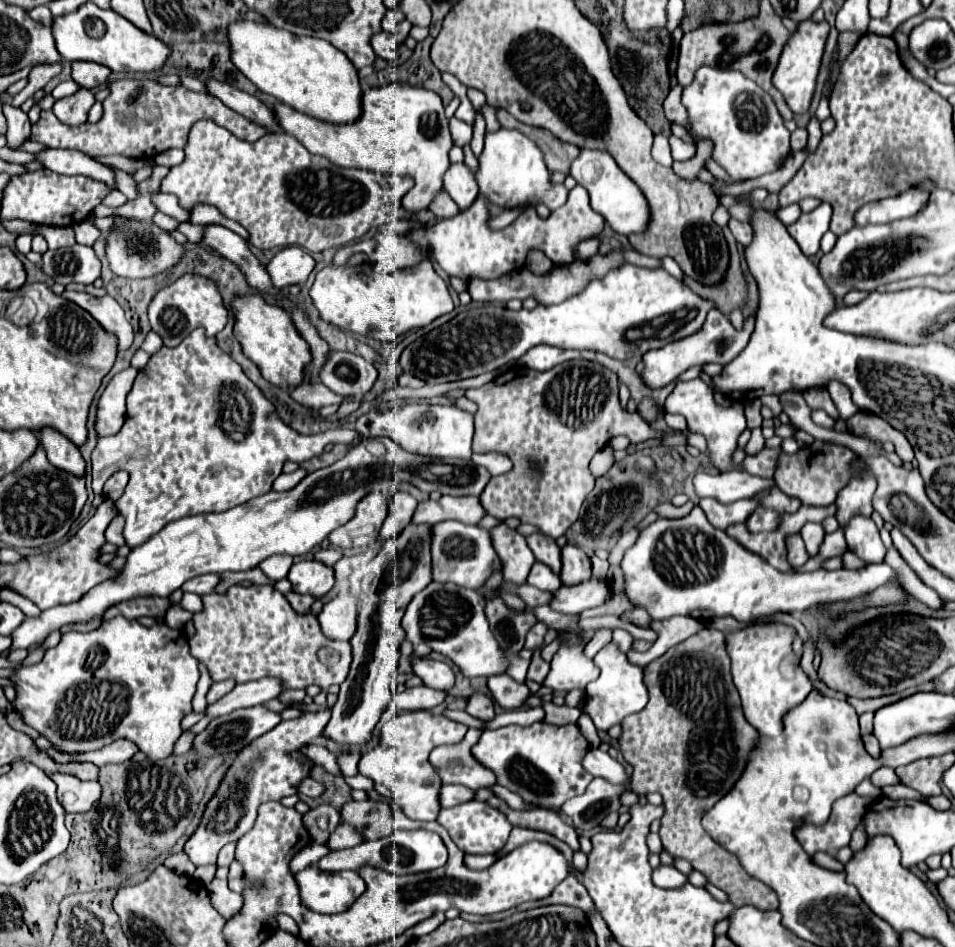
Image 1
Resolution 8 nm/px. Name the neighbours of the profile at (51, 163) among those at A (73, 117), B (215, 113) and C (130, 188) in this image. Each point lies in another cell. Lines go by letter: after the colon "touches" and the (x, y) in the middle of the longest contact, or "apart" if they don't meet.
A: apart
B: touches (73, 149)
C: touches (113, 175)

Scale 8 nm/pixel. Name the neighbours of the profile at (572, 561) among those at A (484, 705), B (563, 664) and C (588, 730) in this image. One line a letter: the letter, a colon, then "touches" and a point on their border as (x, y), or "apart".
A: apart
B: apart
C: apart

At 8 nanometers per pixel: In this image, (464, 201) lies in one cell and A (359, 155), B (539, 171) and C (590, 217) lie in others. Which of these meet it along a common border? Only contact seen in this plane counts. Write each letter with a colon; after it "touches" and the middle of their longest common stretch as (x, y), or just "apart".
A: touches (443, 176)
B: touches (477, 183)
C: touches (471, 204)

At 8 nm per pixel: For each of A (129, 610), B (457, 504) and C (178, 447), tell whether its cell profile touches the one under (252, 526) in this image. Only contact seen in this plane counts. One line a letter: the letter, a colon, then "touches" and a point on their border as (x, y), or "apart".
A: touches (131, 599)
B: touches (460, 496)
C: touches (186, 517)

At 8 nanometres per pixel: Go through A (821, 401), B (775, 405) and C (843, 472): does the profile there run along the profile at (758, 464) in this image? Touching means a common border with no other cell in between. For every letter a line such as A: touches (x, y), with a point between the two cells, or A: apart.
A: apart
B: apart
C: touches (777, 464)

